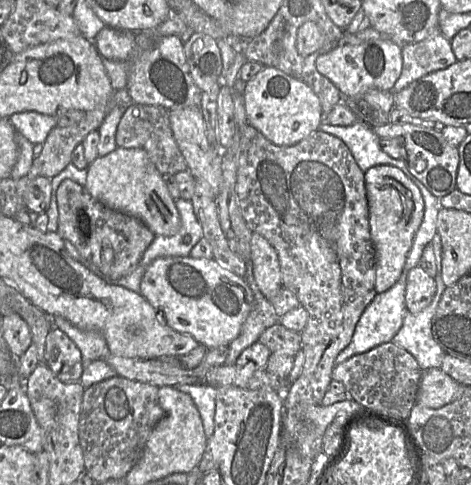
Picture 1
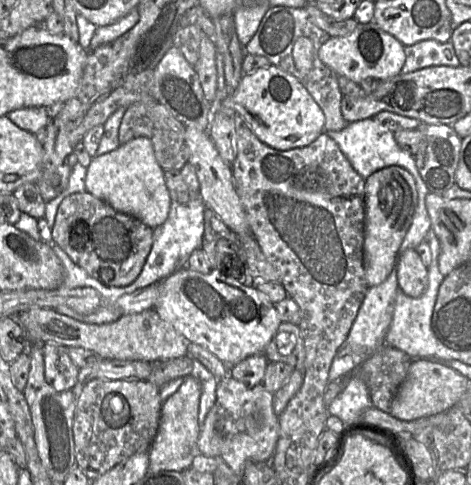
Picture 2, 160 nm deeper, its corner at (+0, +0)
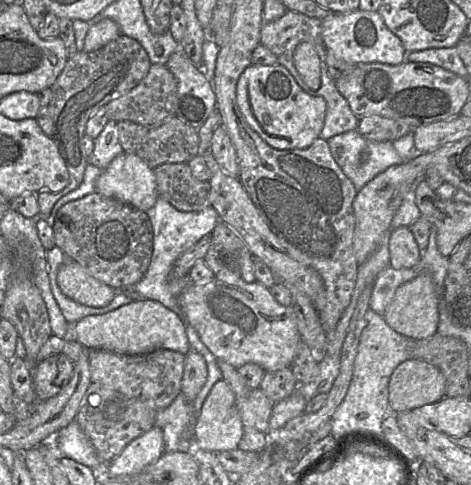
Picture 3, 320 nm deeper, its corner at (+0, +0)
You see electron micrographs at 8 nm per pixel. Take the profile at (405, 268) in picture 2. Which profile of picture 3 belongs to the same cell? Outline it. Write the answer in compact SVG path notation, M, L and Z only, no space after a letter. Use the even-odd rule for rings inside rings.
M399 227L391 232L389 253L393 269L413 268L420 262L421 251L409 227Z

